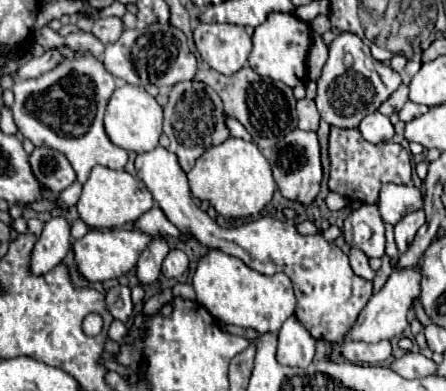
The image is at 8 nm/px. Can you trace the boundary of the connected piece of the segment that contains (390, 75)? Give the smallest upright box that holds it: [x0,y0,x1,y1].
[315,33,401,127]

